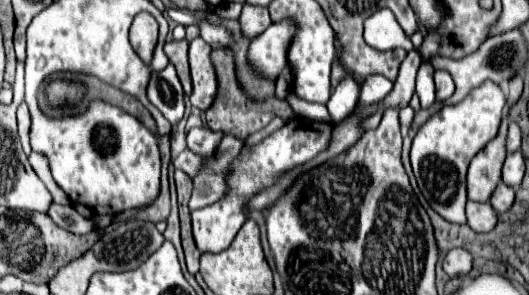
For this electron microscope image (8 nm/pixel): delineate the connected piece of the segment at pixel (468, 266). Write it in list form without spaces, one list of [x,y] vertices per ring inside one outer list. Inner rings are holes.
[[[452,248],[446,258],[444,258],[444,272],[450,278],[458,278],[458,276],[466,276],[472,270],[472,254],[466,248]]]

